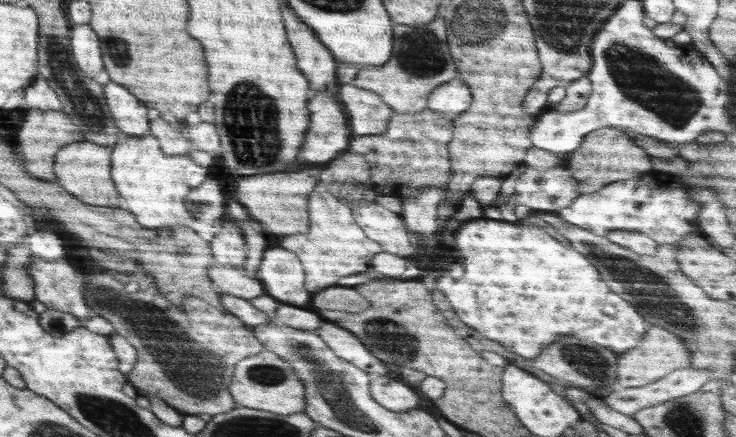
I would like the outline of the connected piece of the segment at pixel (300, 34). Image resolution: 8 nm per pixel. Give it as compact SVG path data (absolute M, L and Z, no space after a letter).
M282 8L284 26L288 32L288 42L296 54L298 70L308 78L310 90L318 92L328 88L337 78L336 60L326 46L318 42L314 32L302 24L290 8Z

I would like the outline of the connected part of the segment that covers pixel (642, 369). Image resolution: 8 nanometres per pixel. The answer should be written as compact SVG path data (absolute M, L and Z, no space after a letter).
M652 325L642 336L642 344L638 344L638 348L616 354L616 360L618 360L617 380L622 384L620 387L624 389L650 384L677 368L684 368L691 364L690 350L684 346L684 340L665 328Z

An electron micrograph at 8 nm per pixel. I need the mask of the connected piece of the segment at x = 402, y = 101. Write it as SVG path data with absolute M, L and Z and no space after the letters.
M442 9L425 25L393 24L393 51L390 60L380 66L364 67L352 80L352 85L376 92L396 113L420 112L427 108L429 94L456 74L456 64L448 52L447 30Z

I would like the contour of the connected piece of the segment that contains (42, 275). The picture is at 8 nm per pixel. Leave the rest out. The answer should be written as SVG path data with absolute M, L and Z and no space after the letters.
M34 257L28 266L28 275L32 277L34 281L34 299L38 302L45 304L48 309L58 309L68 312L72 316L76 317L80 324L92 316L91 310L87 308L83 290L84 276L81 272L78 272L76 266L66 261L66 258L47 261Z

